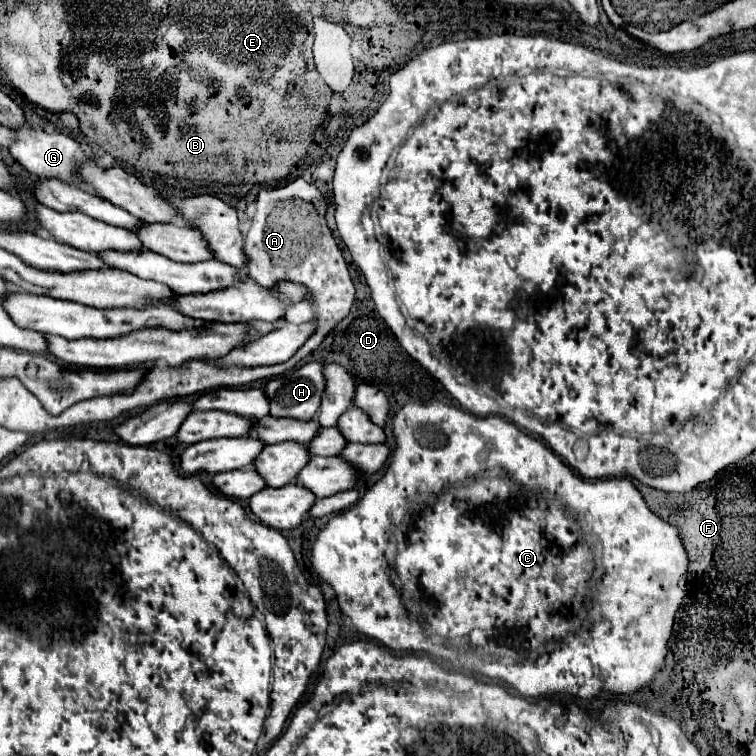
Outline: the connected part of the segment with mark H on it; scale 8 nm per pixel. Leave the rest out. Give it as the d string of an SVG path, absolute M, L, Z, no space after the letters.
M308 362L298 370L266 384L270 416L310 420L316 416L326 390L324 362Z

